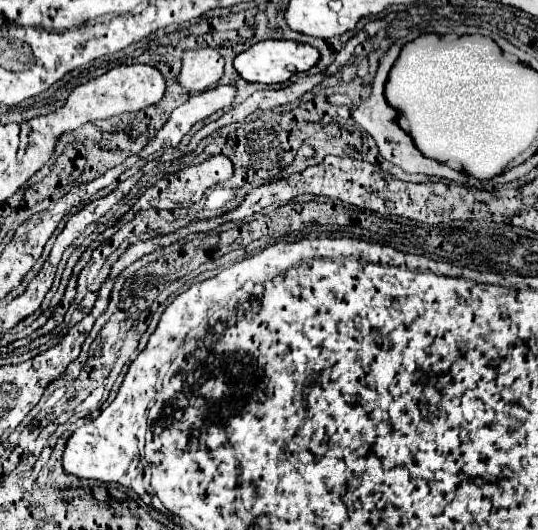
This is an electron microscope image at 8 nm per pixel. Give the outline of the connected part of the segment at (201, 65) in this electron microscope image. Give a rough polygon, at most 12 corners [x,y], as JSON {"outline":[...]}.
{"outline":[[211,49],[183,55],[179,85],[189,93],[215,87],[223,57]]}

